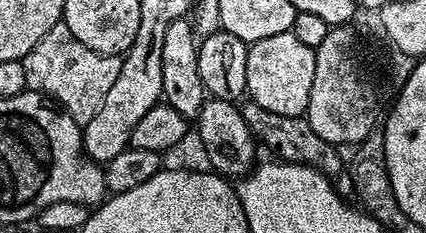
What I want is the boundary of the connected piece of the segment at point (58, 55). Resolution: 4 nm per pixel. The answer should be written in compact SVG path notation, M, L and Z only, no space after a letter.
M65 22L55 24L27 53L23 60L25 72L27 73L26 88L31 91L40 91L43 95L48 95L76 121L84 125L99 113L99 109L105 100L107 89L111 89L115 77L119 77L122 56L101 55L95 49L87 49L67 29Z

